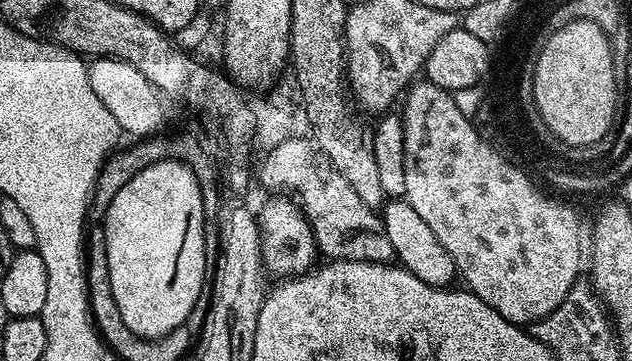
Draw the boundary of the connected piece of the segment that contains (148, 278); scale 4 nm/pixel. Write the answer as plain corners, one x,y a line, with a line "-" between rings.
168,160
138,171
125,187
117,191
113,203
109,203
101,228
105,235
111,299
125,327
138,338
167,337
175,328
181,328
199,305
199,296
204,293
209,277
207,237
203,234
203,200
205,194
194,171
176,160

